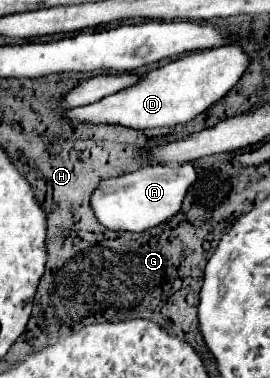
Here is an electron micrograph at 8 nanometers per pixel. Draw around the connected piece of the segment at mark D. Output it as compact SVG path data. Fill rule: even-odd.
M239 45L207 49L193 55L185 55L165 67L153 69L131 89L117 91L99 99L91 105L69 109L65 113L67 123L75 125L125 125L133 129L153 129L153 127L173 127L183 125L203 113L207 107L217 103L247 71L249 55Z

